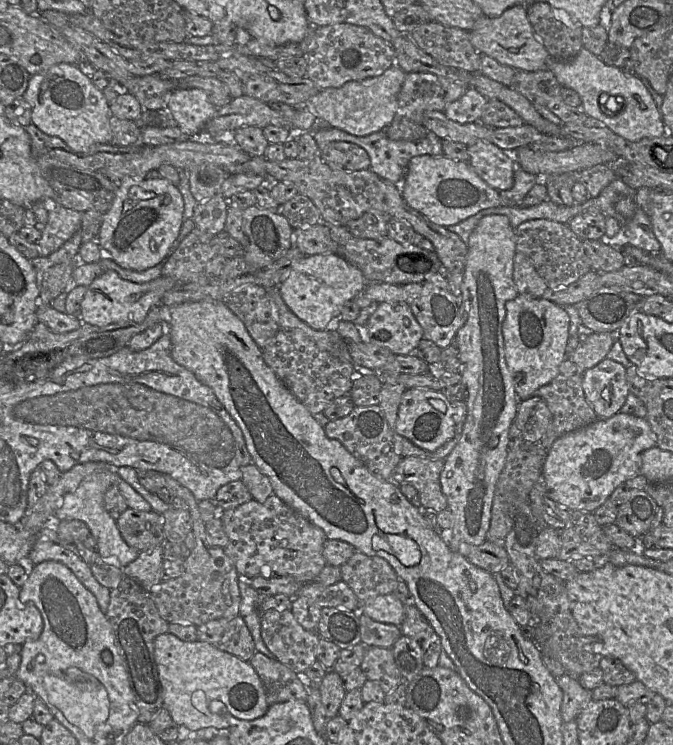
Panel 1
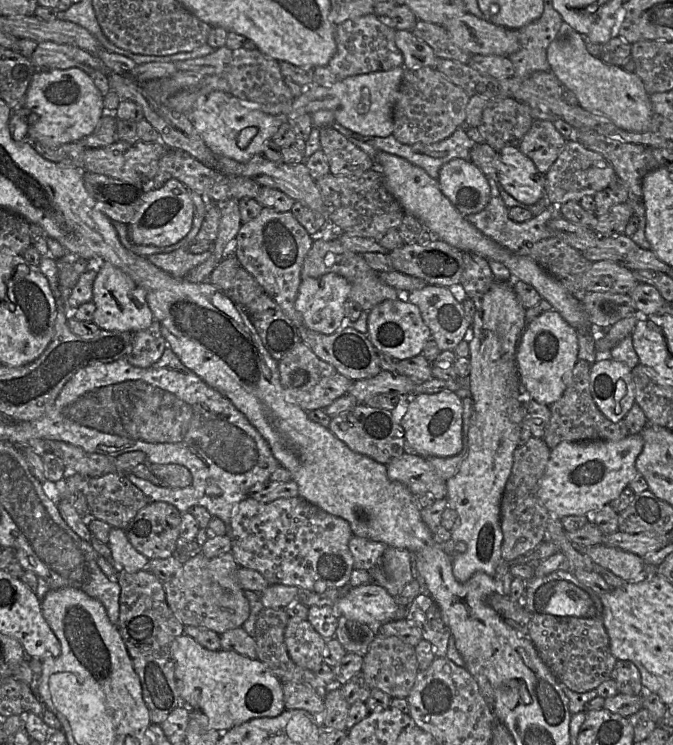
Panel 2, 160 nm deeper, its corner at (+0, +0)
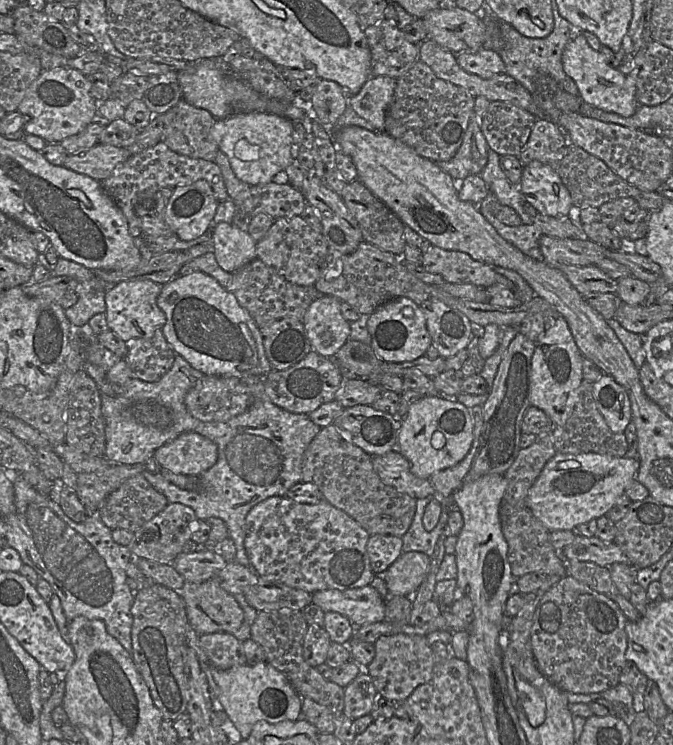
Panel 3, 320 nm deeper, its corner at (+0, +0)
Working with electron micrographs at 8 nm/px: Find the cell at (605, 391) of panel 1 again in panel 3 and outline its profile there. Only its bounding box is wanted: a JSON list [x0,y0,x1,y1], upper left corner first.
[593,374,632,433]

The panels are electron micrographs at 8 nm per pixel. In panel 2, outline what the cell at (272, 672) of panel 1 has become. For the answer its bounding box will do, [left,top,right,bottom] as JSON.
[282,682,325,727]

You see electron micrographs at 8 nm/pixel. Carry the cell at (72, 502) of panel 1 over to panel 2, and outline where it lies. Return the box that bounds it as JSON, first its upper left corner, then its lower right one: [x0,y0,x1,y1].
[108,528,149,572]

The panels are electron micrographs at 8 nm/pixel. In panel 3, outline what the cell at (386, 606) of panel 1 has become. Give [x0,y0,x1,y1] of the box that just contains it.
[312,585,386,627]

